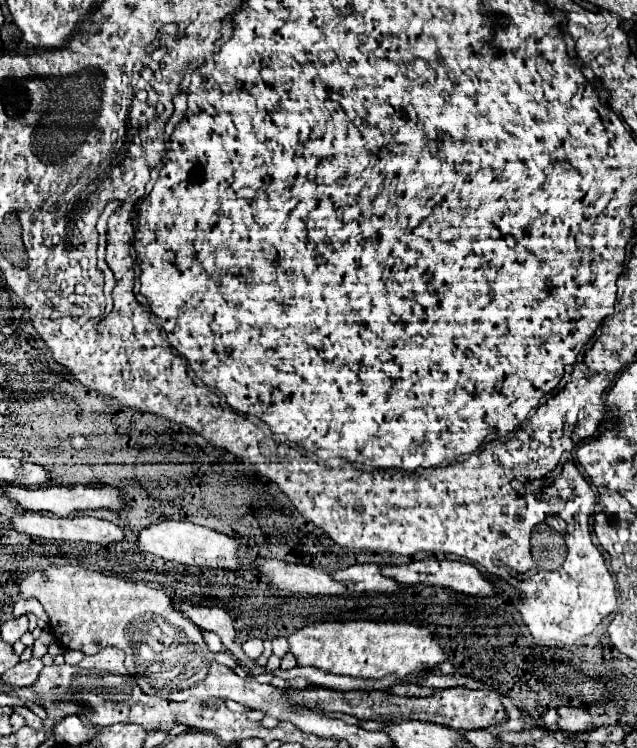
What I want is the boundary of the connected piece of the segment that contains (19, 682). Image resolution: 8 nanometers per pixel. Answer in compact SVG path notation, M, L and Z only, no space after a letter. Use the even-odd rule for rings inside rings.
M31 658L27 662L19 662L15 668L7 670L1 678L5 682L11 682L13 686L27 686L27 684L33 684L39 670L43 668L43 662L41 658Z

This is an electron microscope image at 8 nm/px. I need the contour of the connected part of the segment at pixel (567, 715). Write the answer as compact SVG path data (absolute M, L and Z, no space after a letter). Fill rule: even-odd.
M561 706L557 726L567 732L585 732L585 730L591 730L591 716L583 708Z

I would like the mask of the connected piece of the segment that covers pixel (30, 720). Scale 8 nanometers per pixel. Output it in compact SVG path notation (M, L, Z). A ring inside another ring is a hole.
M21 706L21 708L17 708L17 712L25 718L25 724L27 724L27 726L31 726L31 728L35 728L35 730L43 730L43 720L41 720L37 714L33 714L29 708Z

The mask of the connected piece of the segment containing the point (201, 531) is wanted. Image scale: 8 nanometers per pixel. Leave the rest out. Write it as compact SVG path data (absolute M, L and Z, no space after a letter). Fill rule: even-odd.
M163 520L161 524L153 524L139 532L139 550L151 552L155 556L167 558L171 562L177 562L189 566L203 566L203 568L225 568L225 570L241 570L241 558L239 540L221 534L217 530L197 526L193 522L177 522L177 520Z

